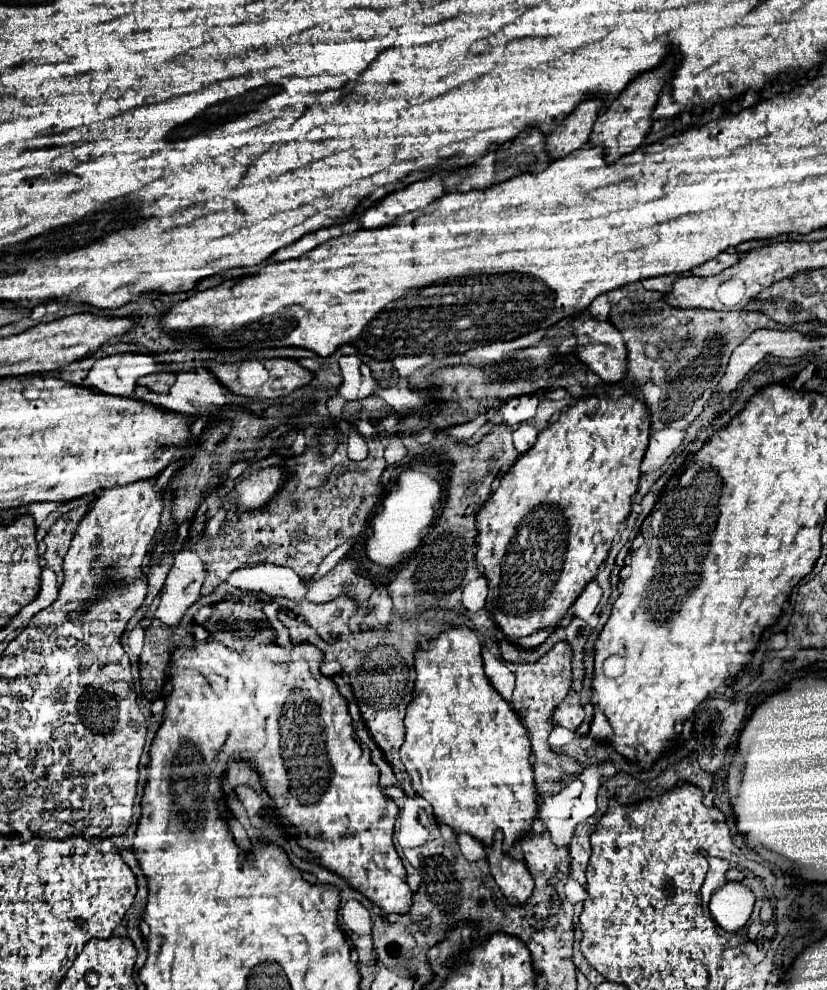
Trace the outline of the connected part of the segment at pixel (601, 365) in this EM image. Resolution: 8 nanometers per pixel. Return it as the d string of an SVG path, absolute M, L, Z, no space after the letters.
M581 314L573 320L575 340L577 340L577 356L583 364L587 364L603 382L617 384L627 376L627 348L621 332L611 322L599 322L591 314Z

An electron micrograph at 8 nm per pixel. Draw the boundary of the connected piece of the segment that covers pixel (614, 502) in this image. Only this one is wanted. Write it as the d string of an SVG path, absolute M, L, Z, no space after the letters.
M629 392L627 396L621 396L617 402L611 402L607 398L589 396L589 398L579 400L573 406L569 406L559 416L557 422L553 422L549 428L539 432L537 444L527 454L517 458L513 468L501 478L499 488L491 494L489 502L485 502L485 506L477 514L477 532L479 534L477 534L475 560L483 566L483 576L487 578L487 584L489 584L489 596L487 596L487 606L485 608L491 614L493 622L503 630L503 634L507 638L519 640L519 638L531 636L533 632L539 632L543 628L557 626L563 620L563 616L569 612L573 602L579 598L583 588L597 576L597 570L603 564L603 560L607 558L607 552L609 552L611 542L613 542L613 538L615 538L615 534L619 530L619 524L631 512L631 500L633 500L633 494L637 492L637 486L639 486L639 478L641 478L639 466L641 466L643 454L647 450L647 442L649 442L647 406L637 398L637 392Z

